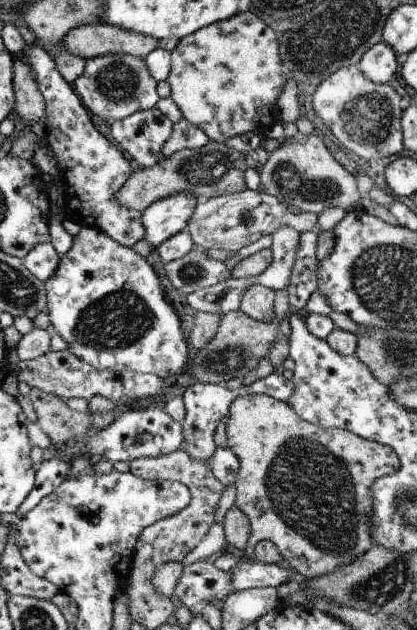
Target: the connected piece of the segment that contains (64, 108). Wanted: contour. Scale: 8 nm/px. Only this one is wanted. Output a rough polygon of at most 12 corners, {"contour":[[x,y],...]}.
{"contour":[[27,46],[43,94],[62,212],[133,247],[142,213],[115,201],[131,163],[91,123],[42,47]]}

